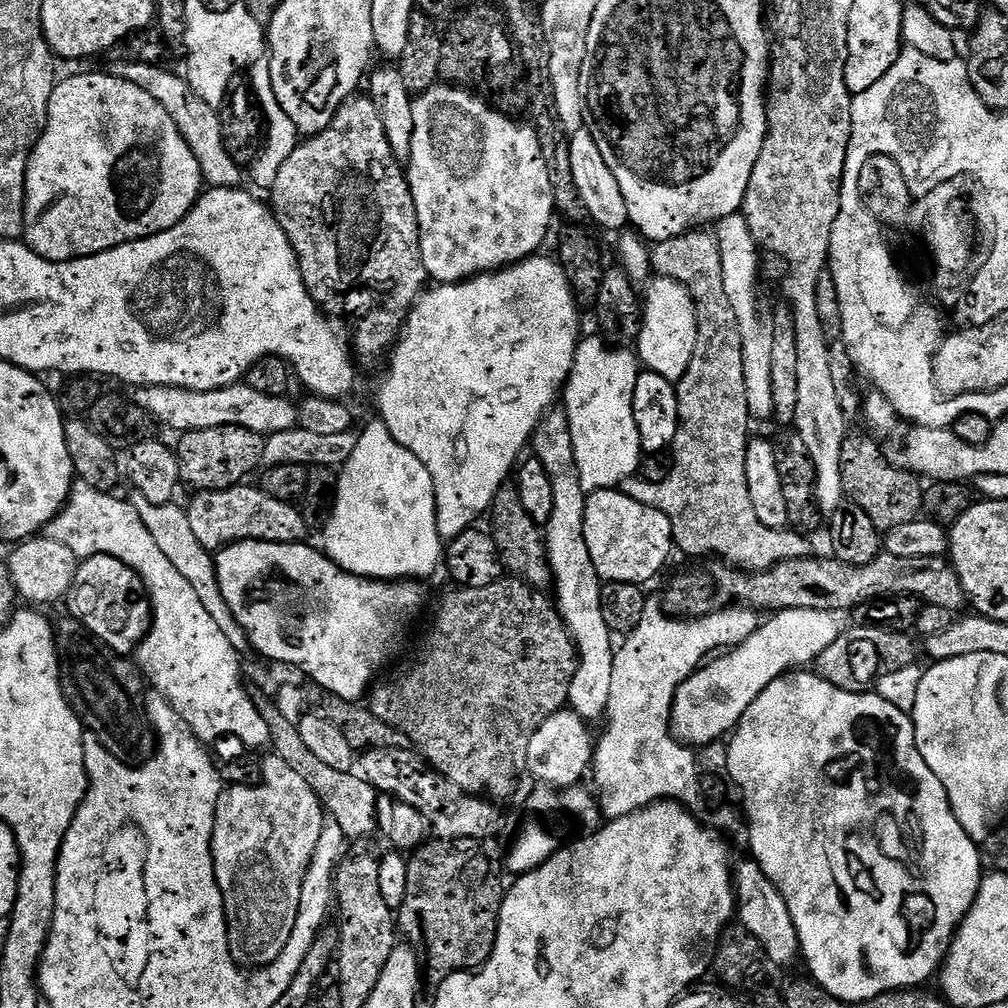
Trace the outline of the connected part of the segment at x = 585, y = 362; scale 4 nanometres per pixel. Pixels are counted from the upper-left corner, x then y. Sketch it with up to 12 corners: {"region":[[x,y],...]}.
{"region":[[585,335],[562,393],[586,494],[642,459],[635,351]]}

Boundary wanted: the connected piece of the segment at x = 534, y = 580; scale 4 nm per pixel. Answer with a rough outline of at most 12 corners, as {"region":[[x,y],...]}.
{"region":[[515,483],[492,499],[490,531],[505,569],[552,584],[541,525]]}

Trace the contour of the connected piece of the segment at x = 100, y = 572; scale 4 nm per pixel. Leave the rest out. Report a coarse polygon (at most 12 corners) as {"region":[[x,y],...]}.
{"region":[[118,558],[81,559],[71,615],[119,656],[152,629],[152,600]]}

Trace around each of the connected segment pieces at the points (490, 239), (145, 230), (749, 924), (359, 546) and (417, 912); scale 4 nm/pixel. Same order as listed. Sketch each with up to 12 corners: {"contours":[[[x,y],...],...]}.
{"contours":[[[437,83],[406,161],[424,269],[537,255],[556,212],[531,123]],[[107,71],[61,79],[22,240],[56,264],[162,234],[204,175]],[[756,861],[733,873],[739,923],[776,964],[800,939],[781,892]],[[383,420],[339,469],[322,551],[399,582],[442,564],[430,470]],[[496,838],[411,853],[398,932],[432,986],[492,957]]]}

